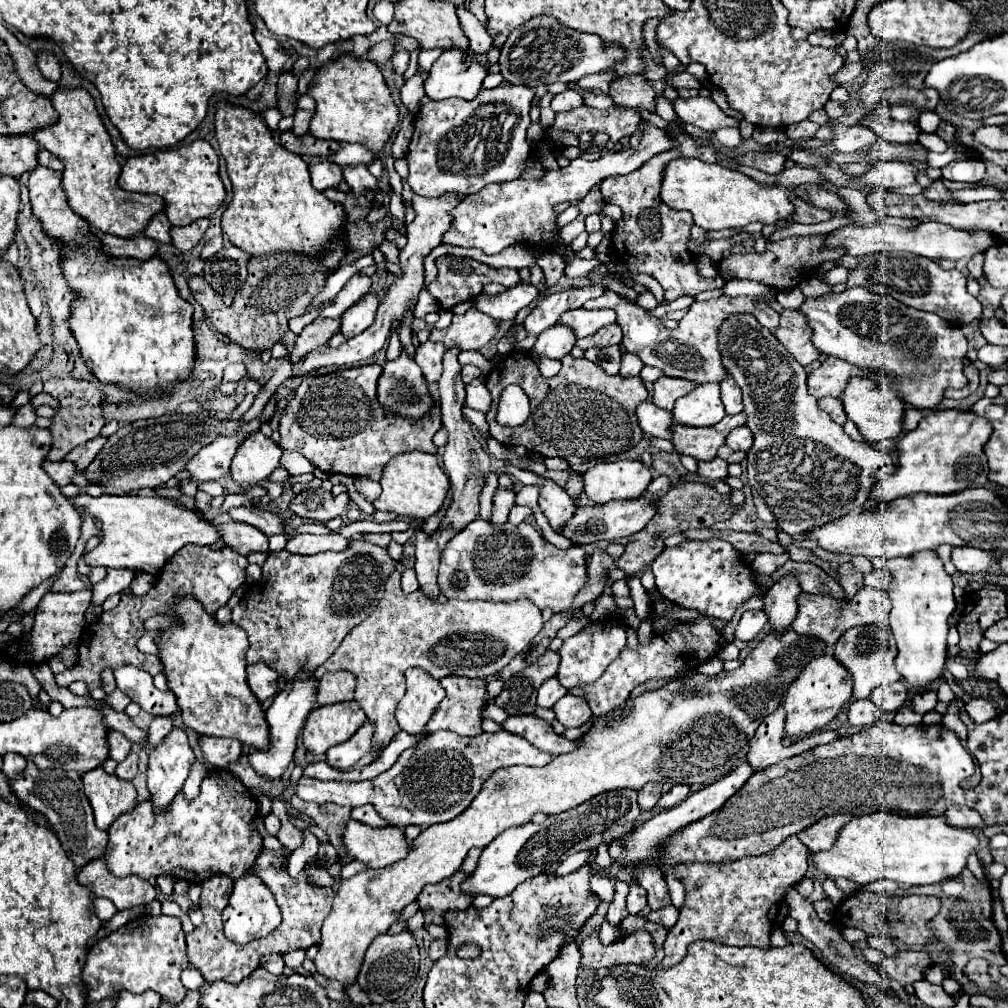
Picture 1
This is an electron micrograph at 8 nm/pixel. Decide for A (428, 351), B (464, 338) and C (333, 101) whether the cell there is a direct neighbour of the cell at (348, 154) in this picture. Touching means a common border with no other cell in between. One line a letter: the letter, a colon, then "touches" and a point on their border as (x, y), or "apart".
A: apart
B: apart
C: touches (360, 146)

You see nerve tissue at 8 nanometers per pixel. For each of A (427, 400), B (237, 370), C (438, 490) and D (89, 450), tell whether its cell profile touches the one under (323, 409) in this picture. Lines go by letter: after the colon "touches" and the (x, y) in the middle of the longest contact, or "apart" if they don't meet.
A: touches (391, 410)
B: apart
C: touches (403, 452)
D: apart

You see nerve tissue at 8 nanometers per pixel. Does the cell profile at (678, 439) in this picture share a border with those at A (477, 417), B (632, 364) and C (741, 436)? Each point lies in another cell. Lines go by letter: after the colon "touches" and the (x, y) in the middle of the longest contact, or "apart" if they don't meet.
A: apart
B: apart
C: touches (732, 430)

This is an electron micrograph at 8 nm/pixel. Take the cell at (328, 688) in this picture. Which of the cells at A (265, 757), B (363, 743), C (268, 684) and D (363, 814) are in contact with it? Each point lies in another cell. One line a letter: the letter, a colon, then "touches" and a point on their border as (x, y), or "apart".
A: touches (315, 697)
B: apart
C: apart
D: apart

